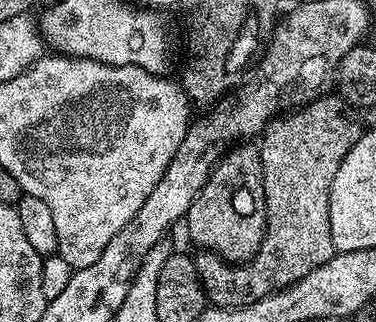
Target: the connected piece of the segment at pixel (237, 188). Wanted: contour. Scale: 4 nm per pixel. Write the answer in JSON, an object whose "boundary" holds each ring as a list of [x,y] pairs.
{"boundary":[[[252,143],[237,144],[213,167],[209,181],[190,206],[188,237],[197,250],[217,253],[223,261],[243,263],[260,250],[267,222],[260,150]]]}

